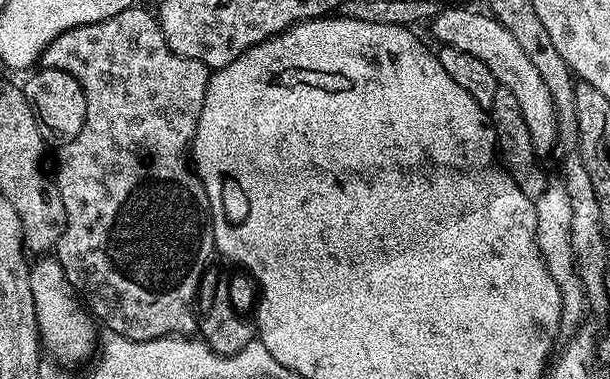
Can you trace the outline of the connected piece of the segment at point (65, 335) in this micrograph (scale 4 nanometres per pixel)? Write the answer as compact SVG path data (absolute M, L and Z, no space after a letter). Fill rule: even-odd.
M42 256L39 258L42 259L35 266L33 263L29 267L28 277L32 288L32 300L36 308L38 337L41 345L45 349L47 346L55 354L53 357L59 363L82 362L90 353L91 355L95 353L96 343L100 338L100 334L94 331L95 319L66 278L64 268L58 263L57 257Z

